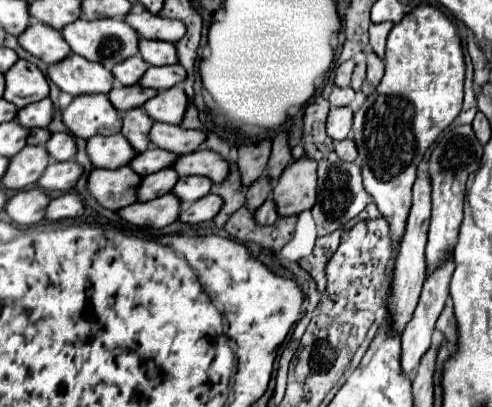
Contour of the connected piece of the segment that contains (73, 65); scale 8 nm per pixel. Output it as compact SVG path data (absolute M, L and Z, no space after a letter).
M70 55L68 59L52 65L48 69L48 77L72 97L86 93L110 93L114 87L112 71L80 55Z

